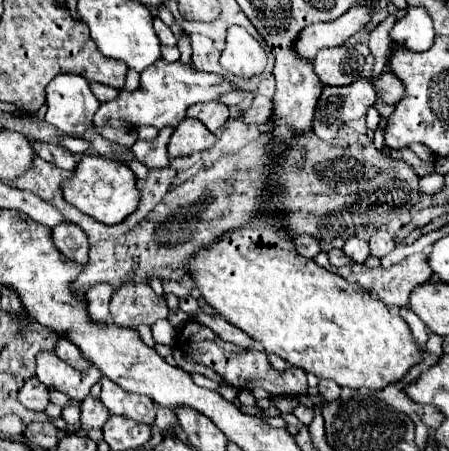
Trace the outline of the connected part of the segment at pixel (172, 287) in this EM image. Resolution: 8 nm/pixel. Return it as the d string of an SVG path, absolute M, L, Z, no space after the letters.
M167 281L163 284L164 294L170 294L177 296L179 299L183 297L187 297L190 294L190 290L182 287L176 281Z

